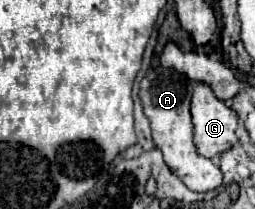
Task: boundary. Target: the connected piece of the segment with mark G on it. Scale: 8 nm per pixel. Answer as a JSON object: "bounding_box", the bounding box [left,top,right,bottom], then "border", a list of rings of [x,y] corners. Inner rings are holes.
{"bounding_box":[190,85,238,157],"border":[[[196,85],[190,111],[194,123],[194,143],[202,157],[216,157],[238,143],[236,111],[220,101],[210,85]]]}

